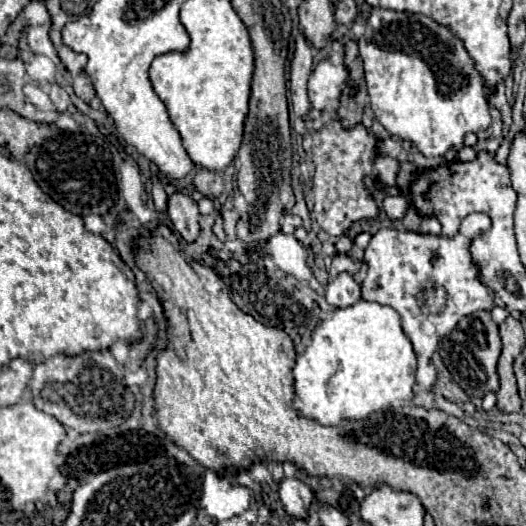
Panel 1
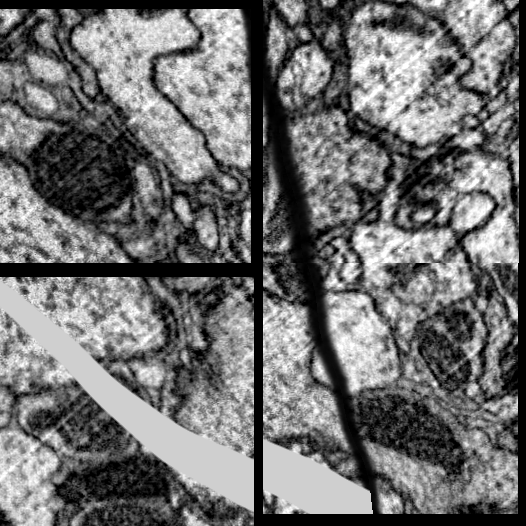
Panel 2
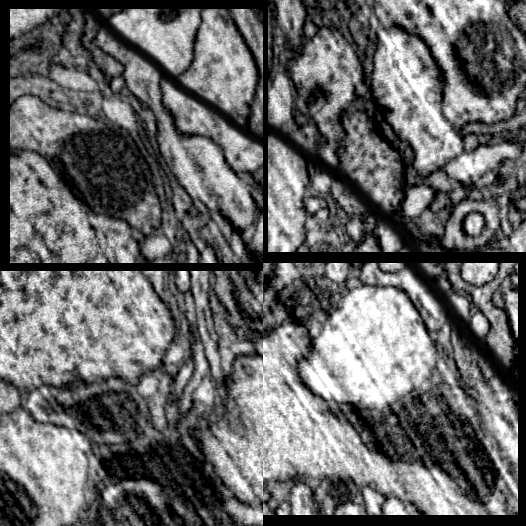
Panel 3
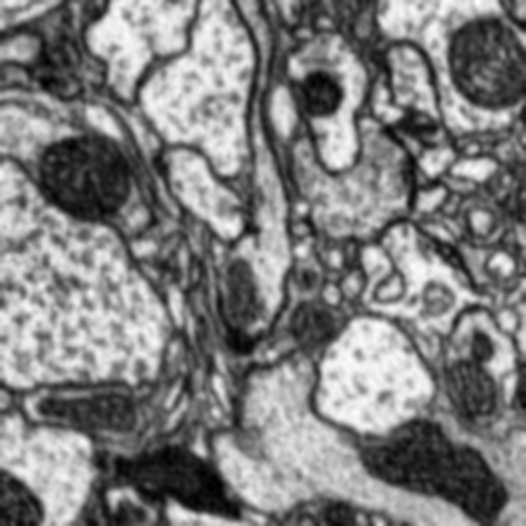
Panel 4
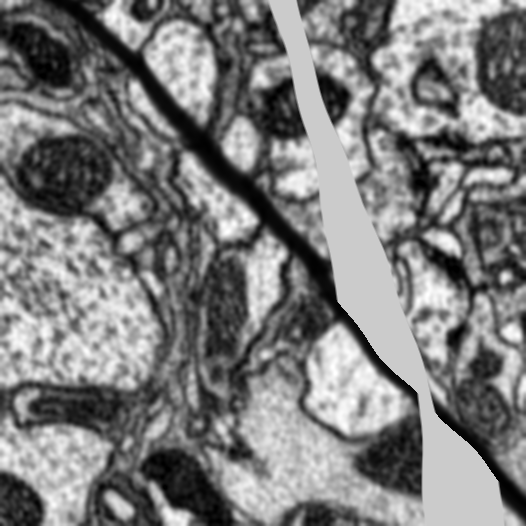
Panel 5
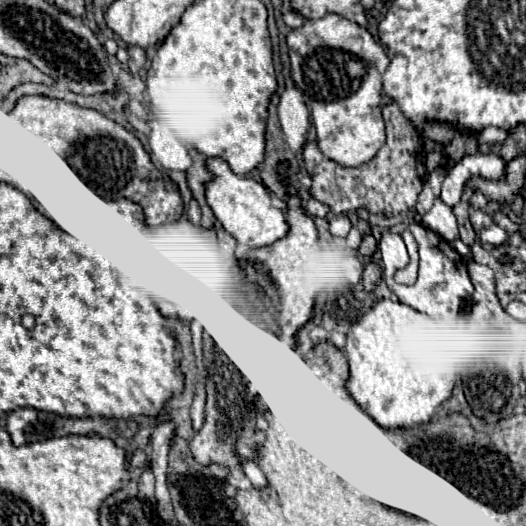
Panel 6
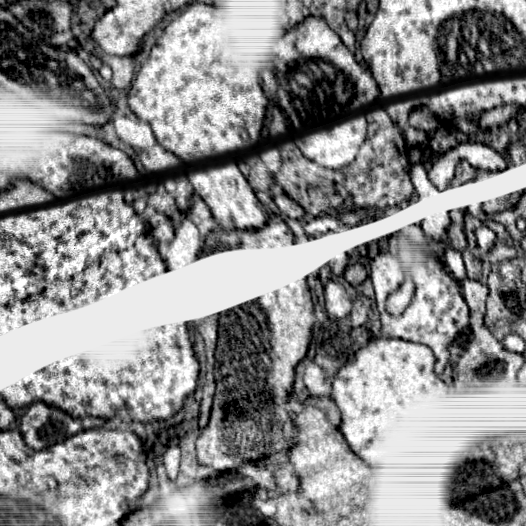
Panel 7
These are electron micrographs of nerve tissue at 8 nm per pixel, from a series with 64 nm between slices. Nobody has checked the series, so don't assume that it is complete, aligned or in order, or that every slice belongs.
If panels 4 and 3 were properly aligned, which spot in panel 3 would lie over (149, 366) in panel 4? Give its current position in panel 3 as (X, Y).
(153, 369)

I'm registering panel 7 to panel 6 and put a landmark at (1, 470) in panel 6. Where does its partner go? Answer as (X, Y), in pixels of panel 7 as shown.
(15, 475)

